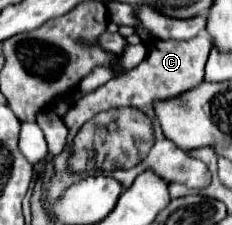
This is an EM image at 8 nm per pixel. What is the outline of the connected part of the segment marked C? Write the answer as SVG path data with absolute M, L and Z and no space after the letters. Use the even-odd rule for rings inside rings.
M197 35L189 41L151 41L147 47L149 55L135 69L111 79L97 91L85 93L69 107L69 111L63 115L63 123L69 127L69 139L75 137L85 121L93 119L101 111L109 111L113 107L145 107L145 99L169 99L191 87L197 87L203 81L203 69L211 51L209 37Z

